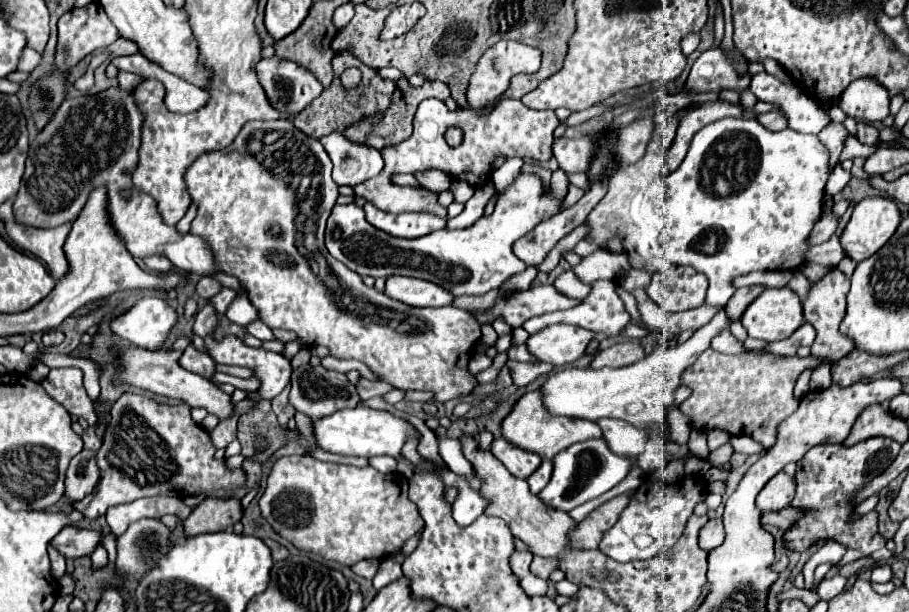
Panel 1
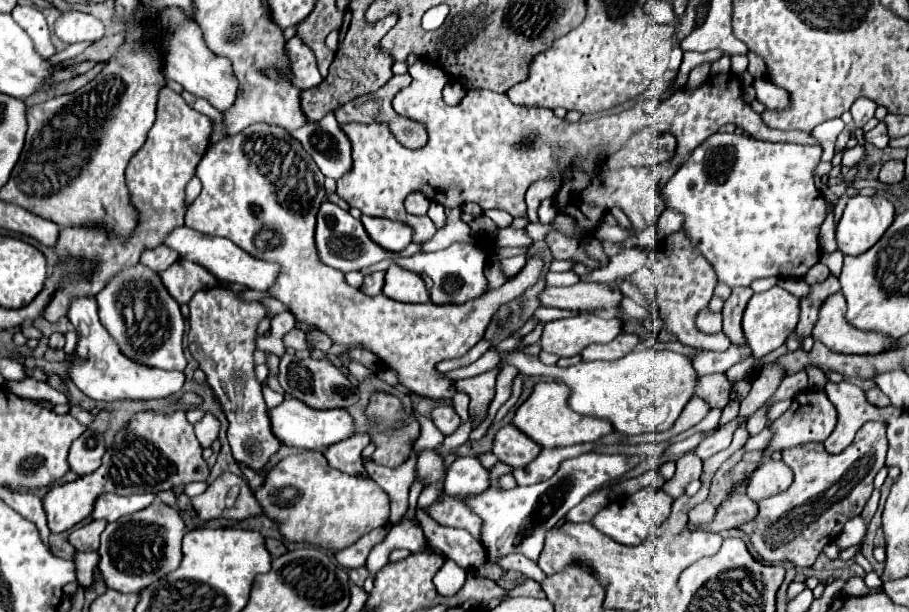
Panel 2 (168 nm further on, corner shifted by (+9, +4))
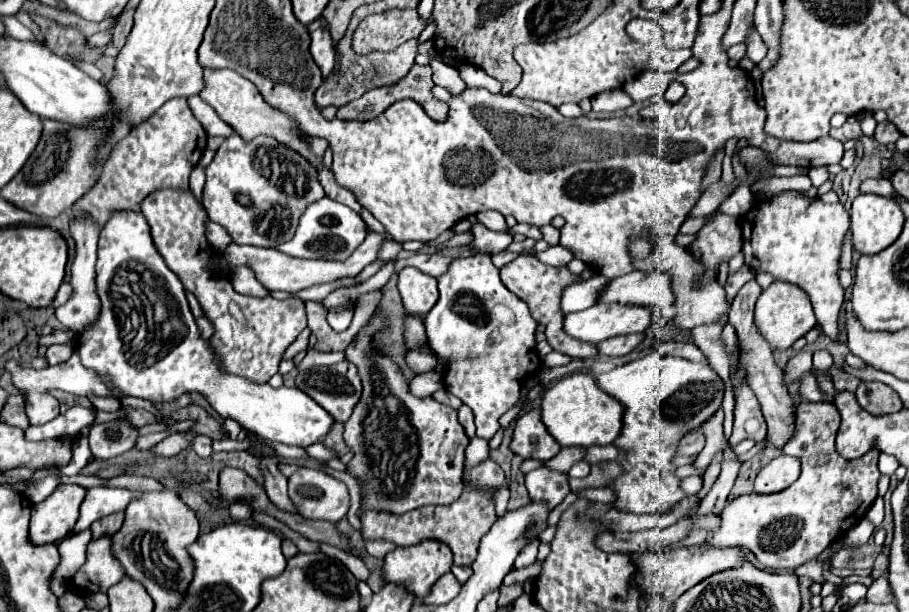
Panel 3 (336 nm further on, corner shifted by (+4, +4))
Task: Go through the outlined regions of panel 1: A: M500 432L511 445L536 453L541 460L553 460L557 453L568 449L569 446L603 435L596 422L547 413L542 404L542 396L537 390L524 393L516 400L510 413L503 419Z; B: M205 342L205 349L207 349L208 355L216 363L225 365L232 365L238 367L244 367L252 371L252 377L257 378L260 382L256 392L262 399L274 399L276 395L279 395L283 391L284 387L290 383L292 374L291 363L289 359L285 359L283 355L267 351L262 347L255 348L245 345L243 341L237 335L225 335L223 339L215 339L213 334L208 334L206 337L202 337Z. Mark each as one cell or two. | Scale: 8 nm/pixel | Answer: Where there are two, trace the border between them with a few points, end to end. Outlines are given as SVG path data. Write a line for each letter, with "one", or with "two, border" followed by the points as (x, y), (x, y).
A: one
B: one

